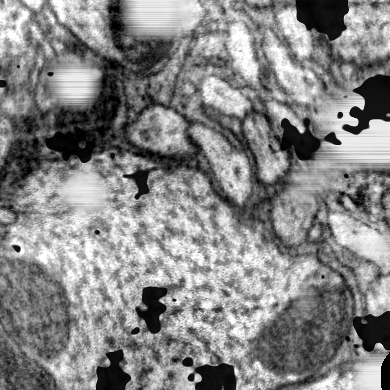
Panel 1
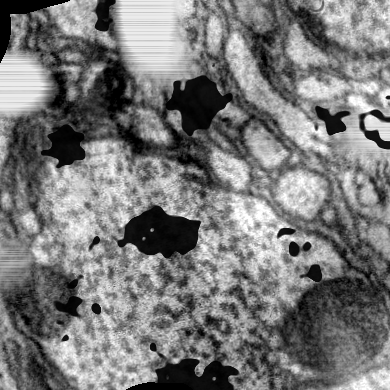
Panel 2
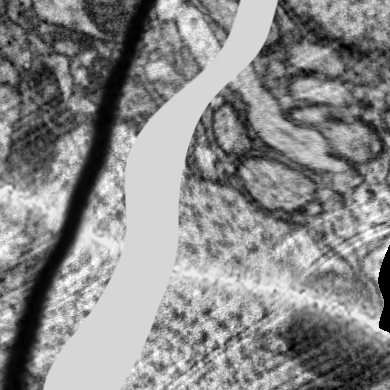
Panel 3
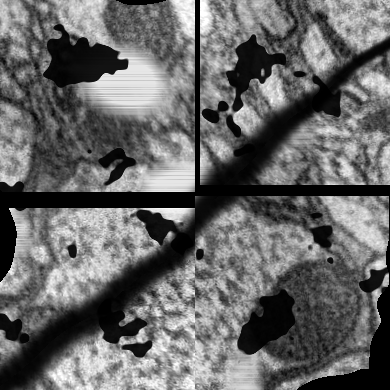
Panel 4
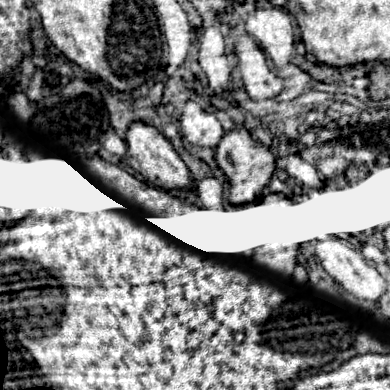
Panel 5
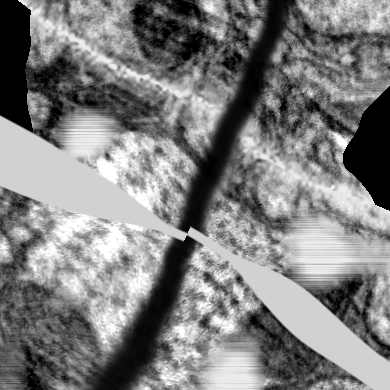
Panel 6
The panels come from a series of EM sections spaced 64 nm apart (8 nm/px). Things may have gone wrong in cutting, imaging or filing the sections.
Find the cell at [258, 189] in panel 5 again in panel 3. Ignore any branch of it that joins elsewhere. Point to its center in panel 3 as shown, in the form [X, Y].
[228, 132]

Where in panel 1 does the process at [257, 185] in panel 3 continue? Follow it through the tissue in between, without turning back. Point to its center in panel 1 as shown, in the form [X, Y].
[295, 212]

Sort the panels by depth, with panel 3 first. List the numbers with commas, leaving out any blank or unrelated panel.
3, 2, 4, 1, 6, 5

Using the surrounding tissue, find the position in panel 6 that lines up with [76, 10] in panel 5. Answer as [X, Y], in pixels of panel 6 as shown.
[105, 2]

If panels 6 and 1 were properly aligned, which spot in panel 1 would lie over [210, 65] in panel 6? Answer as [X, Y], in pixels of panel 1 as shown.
[184, 70]

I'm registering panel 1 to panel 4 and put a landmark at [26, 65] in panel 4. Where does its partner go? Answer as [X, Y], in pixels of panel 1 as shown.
[17, 55]

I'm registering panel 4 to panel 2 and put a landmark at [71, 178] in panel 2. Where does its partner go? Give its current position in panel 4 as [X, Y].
[94, 212]

